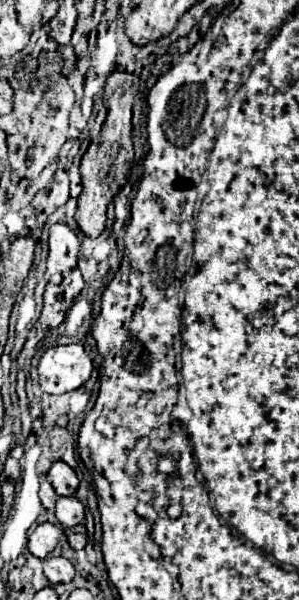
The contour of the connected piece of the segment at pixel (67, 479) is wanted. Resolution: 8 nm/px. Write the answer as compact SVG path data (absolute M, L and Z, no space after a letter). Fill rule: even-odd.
M55 461L47 473L47 479L57 491L57 495L75 495L79 487L79 479L75 471L65 461Z

